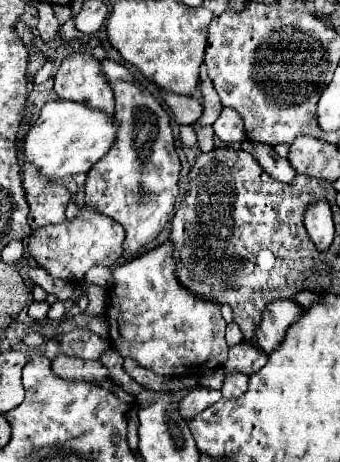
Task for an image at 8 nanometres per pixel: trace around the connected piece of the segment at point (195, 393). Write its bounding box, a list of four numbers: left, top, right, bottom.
[180,387,222,419]

